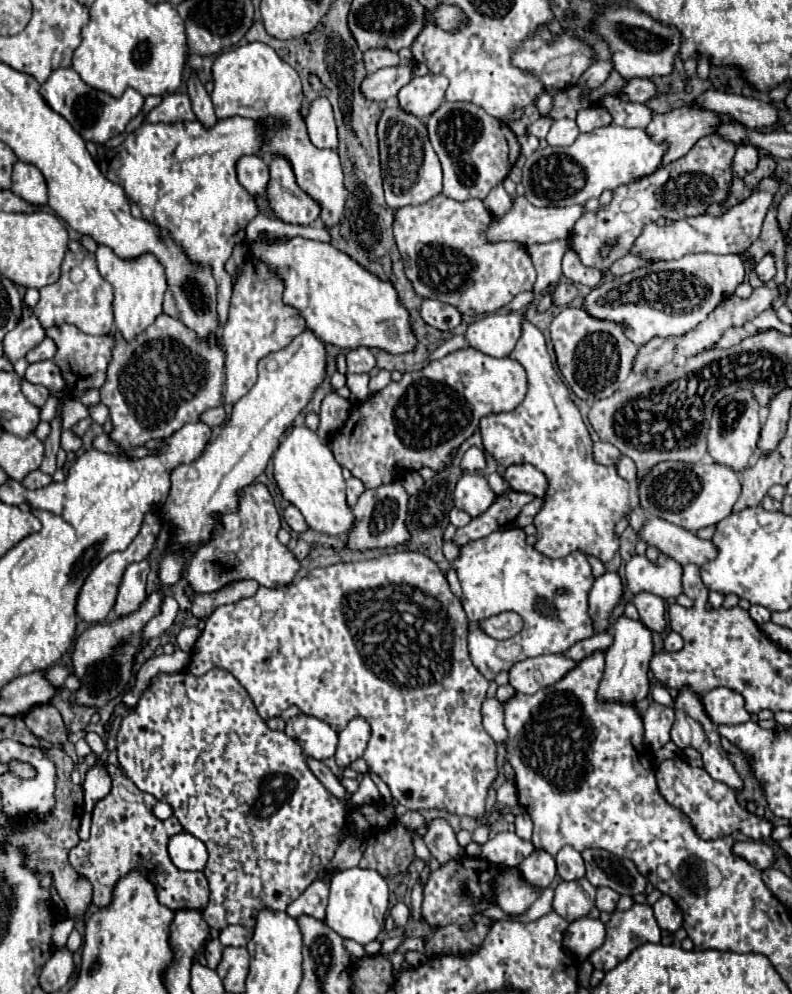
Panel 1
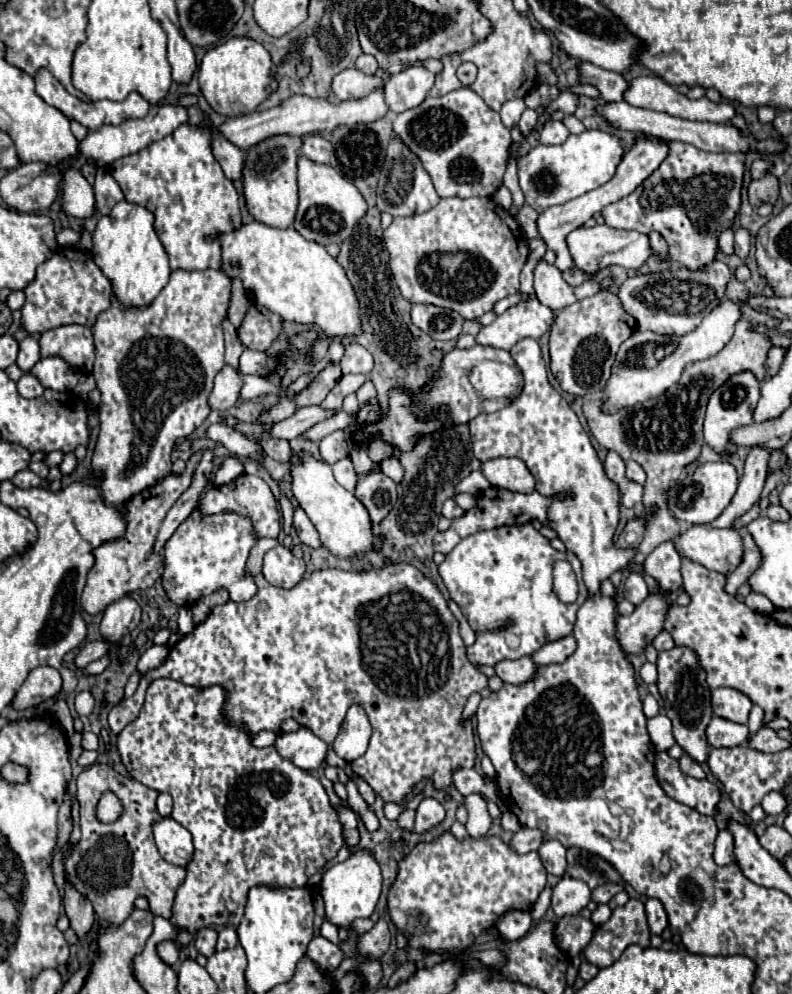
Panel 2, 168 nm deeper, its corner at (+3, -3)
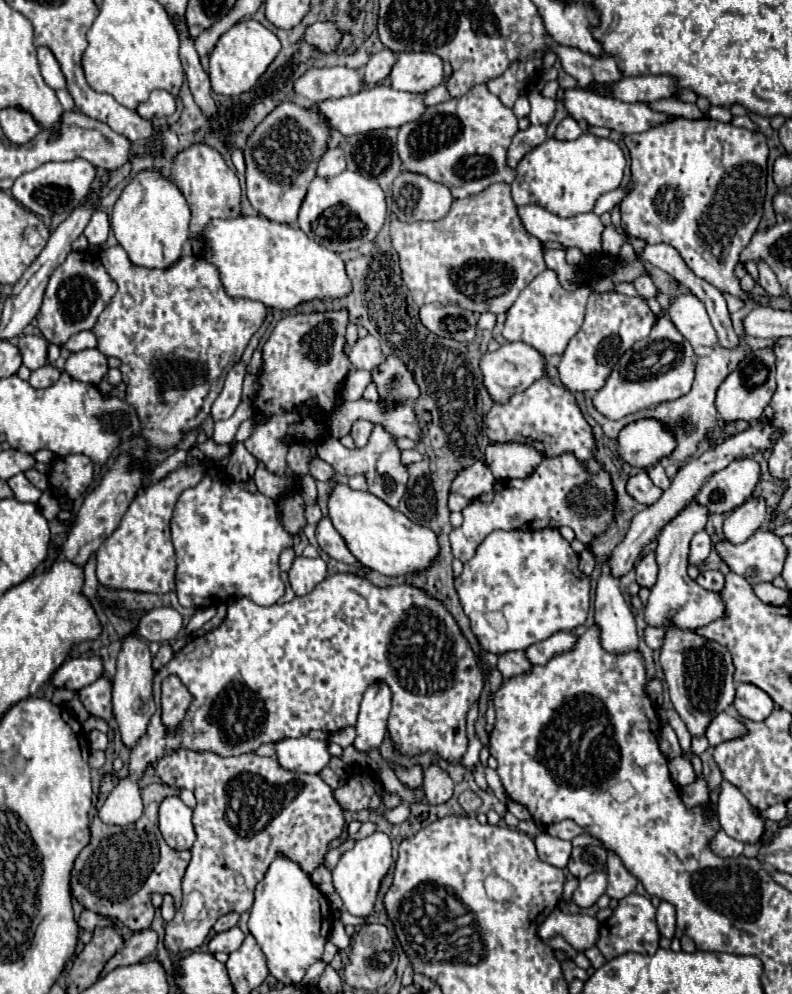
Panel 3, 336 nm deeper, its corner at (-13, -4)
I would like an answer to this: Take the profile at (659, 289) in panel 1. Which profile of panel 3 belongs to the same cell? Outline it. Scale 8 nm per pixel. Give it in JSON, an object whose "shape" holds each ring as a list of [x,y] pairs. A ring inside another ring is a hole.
{"shape":[[[692,292],[680,294],[670,302],[668,318],[676,326],[676,330],[692,344],[692,346],[716,346],[718,338],[714,328],[710,326],[710,318],[704,302]]]}

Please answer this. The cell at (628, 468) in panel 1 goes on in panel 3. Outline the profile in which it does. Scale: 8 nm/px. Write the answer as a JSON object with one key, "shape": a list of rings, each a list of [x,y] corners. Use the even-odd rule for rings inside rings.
{"shape":[[[656,462],[652,468],[648,468],[648,476],[650,476],[652,482],[654,482],[658,488],[662,488],[662,490],[666,490],[666,488],[670,486],[670,480],[668,480],[668,476],[666,476],[666,472],[664,472],[662,462]]]}

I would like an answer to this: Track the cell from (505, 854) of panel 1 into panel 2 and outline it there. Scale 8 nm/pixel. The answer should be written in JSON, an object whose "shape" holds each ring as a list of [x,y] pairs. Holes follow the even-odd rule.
{"shape":[[[522,827],[520,831],[516,831],[516,835],[514,835],[514,839],[510,843],[512,843],[512,847],[516,847],[516,851],[528,853],[528,851],[538,851],[542,839],[544,839],[544,835],[542,835],[540,829]]]}

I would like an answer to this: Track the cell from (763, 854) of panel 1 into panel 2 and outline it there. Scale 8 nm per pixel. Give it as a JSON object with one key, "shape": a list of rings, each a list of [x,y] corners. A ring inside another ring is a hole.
{"shape":[[[718,831],[716,841],[714,841],[714,861],[716,865],[728,865],[734,863],[732,859],[732,835],[728,831]]]}

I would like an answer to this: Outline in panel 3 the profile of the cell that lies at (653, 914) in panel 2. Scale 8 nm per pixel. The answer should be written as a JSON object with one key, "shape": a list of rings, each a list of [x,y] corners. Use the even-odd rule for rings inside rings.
{"shape":[[[662,902],[658,906],[656,922],[658,922],[660,934],[666,936],[666,938],[672,938],[674,936],[674,930],[676,930],[676,908],[670,902]]]}

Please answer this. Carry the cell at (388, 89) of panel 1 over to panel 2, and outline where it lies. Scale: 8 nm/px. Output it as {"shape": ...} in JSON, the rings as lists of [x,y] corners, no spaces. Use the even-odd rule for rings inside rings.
{"shape":[[[344,69],[332,77],[330,91],[336,99],[346,101],[346,99],[362,99],[364,95],[368,95],[368,91],[374,91],[382,85],[384,81],[378,79],[376,75],[364,75],[362,71],[356,69]]]}

